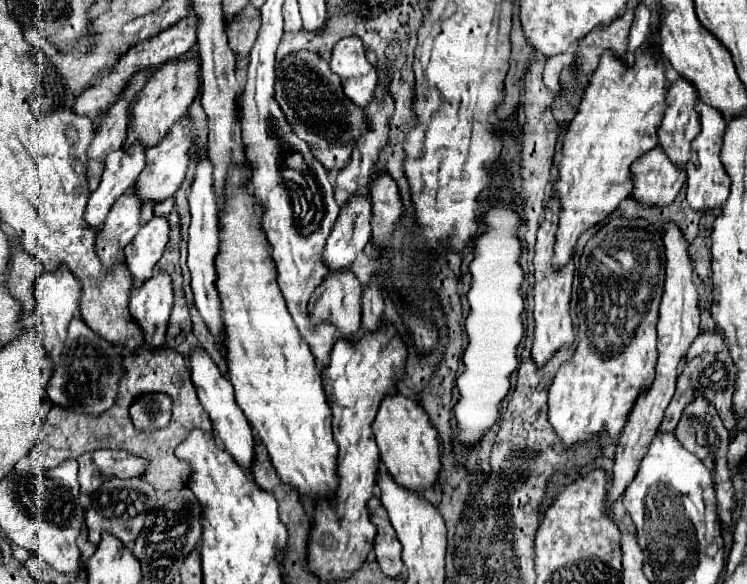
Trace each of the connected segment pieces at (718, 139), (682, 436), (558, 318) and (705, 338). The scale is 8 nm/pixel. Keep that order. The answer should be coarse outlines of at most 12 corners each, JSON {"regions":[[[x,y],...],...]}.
{"regions":[[[697,101],[697,165],[687,167],[687,201],[699,209],[727,201],[729,177],[719,161],[725,121]],[[683,415],[675,437],[699,459],[707,459],[707,449],[695,441],[695,421]],[[559,201],[537,231],[531,359],[541,369],[575,341],[573,261],[551,267]],[[715,331],[699,333],[689,357],[701,351],[723,351],[723,337]]]}

